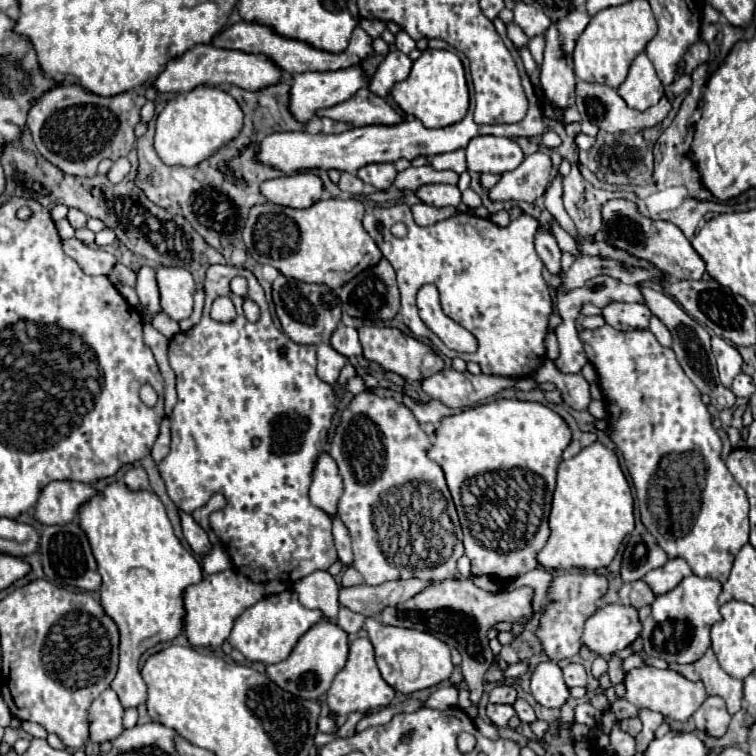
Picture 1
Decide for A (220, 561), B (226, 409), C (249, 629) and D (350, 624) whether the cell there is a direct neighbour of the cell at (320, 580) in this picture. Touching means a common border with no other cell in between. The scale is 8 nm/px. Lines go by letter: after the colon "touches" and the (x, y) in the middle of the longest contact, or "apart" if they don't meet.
A: apart
B: touches (309, 573)
C: touches (306, 606)
D: touches (337, 614)

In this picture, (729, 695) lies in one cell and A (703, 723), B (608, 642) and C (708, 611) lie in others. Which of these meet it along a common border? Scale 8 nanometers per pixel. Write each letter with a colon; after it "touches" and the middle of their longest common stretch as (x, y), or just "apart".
A: touches (723, 700)
B: apart
C: touches (692, 661)

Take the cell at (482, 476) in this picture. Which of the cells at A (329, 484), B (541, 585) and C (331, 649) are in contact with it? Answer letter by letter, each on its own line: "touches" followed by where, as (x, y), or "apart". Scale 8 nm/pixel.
A: apart
B: touches (525, 573)
C: apart

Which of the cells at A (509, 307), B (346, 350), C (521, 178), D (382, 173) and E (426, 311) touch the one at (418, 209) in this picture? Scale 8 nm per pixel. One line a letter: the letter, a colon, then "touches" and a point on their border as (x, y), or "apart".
A: touches (432, 223)
B: apart
C: apart
D: apart
E: apart

